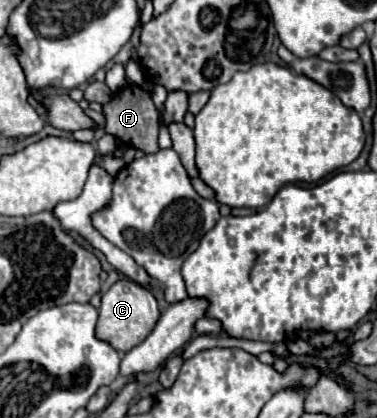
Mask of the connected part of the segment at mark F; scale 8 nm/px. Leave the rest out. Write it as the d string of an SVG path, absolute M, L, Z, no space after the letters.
M127 85L121 89L121 93L115 93L113 99L103 105L103 115L105 115L105 133L113 135L127 147L135 147L145 153L159 151L157 145L159 113L151 101L151 93L147 93L139 85Z

